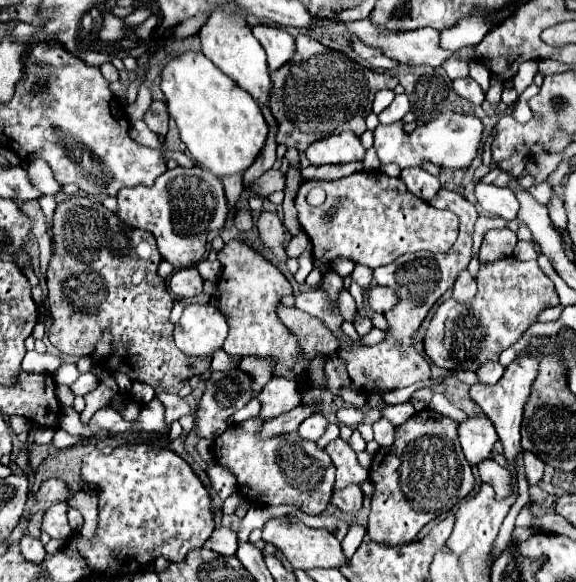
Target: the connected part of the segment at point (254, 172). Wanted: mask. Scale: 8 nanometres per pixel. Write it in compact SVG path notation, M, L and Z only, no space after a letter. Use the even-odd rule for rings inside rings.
M262 105L262 113L264 113L264 119L266 119L270 131L268 131L266 145L264 145L262 153L258 155L258 161L254 161L254 165L250 165L250 169L246 169L246 173L244 173L244 187L246 189L248 189L248 185L254 179L258 179L262 173L266 173L274 165L274 161L276 161L276 147L278 147L276 133L278 133L278 123L274 121L274 115L270 113L270 107L268 105Z

